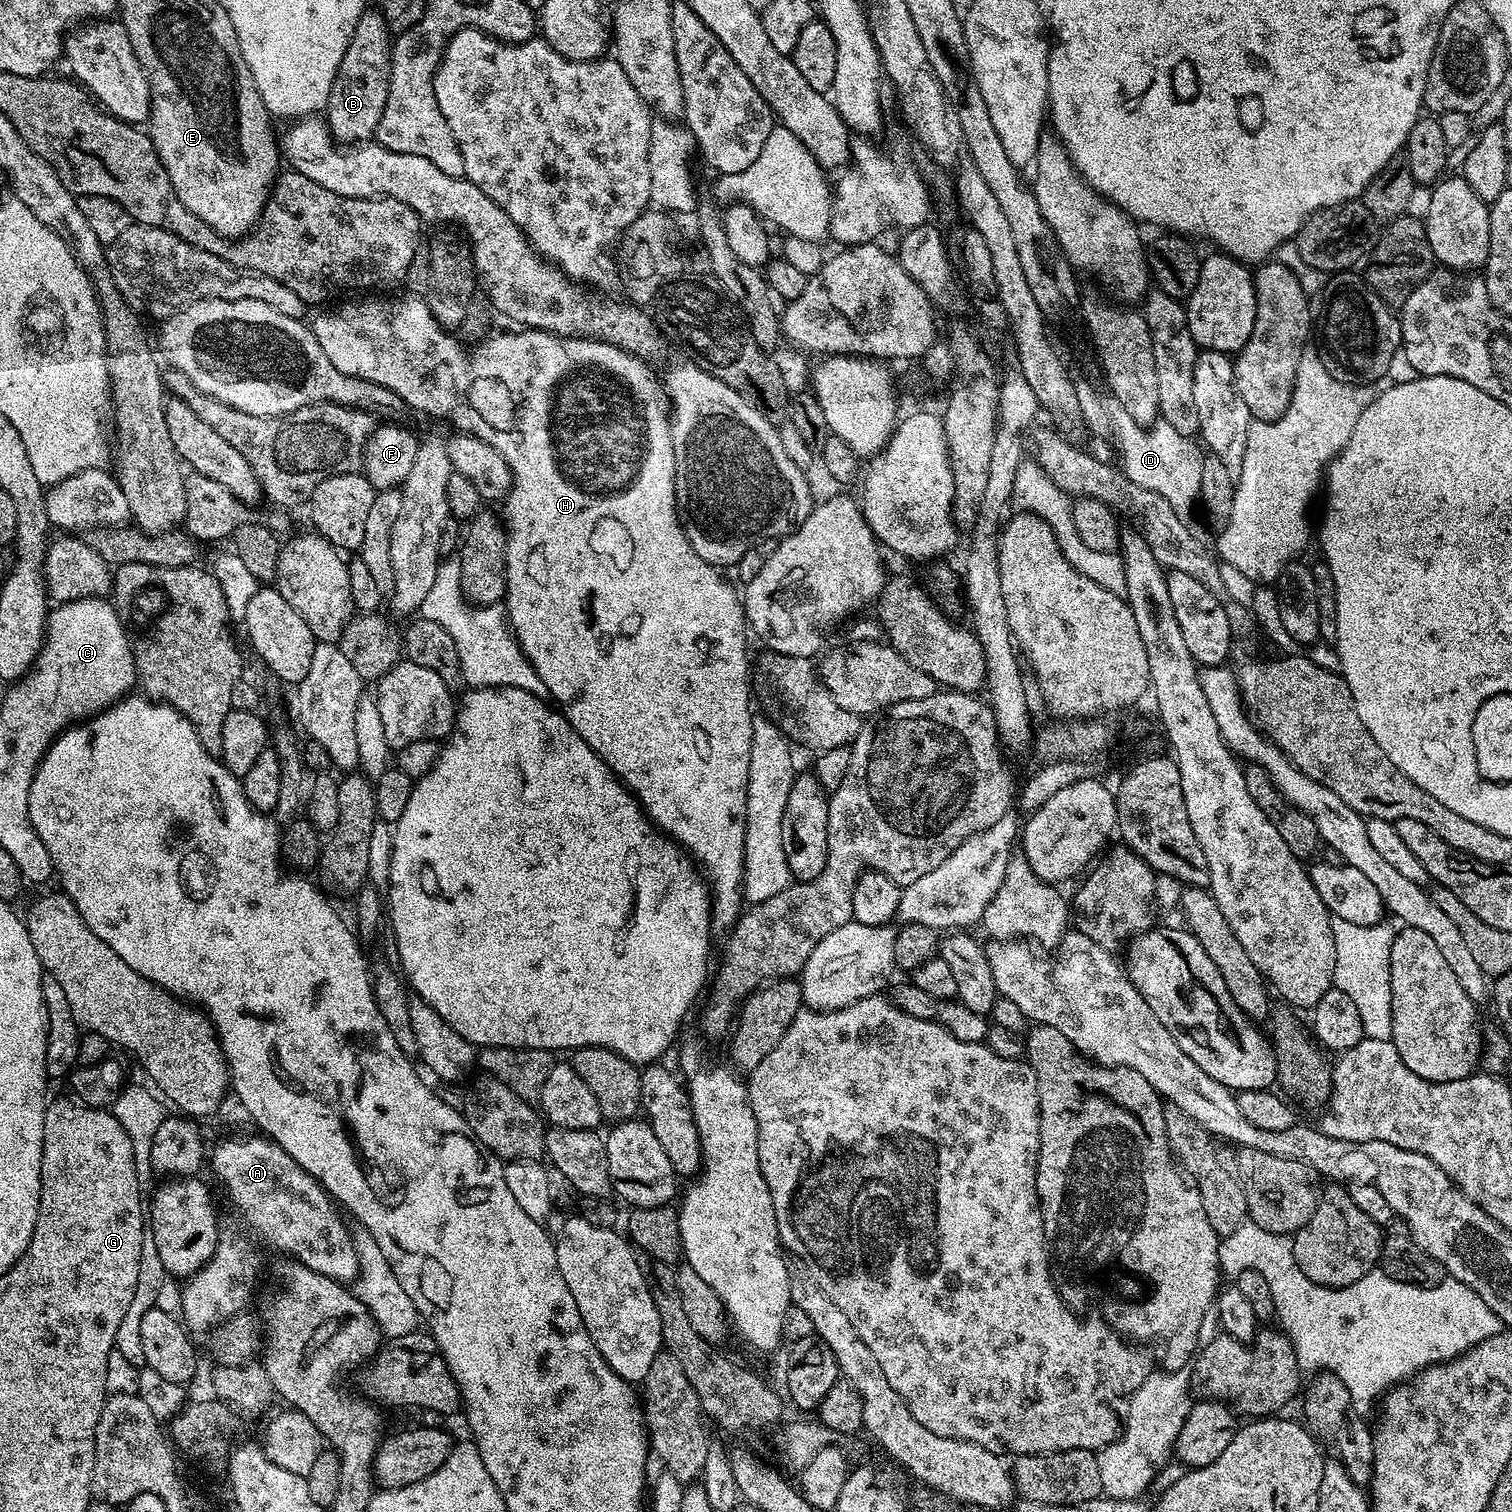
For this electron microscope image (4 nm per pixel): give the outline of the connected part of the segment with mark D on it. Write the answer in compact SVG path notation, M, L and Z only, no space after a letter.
M1117 411L1115 415L1116 417L1112 420L1112 432L1116 435L1116 442L1120 446L1120 454L1124 458L1122 472L1127 483L1129 485L1136 484L1132 486L1166 498L1166 502L1170 502L1170 506L1174 506L1177 514L1185 518L1191 517L1192 507L1196 508L1200 499L1199 487L1202 483L1203 455L1202 450L1195 444L1197 441L1193 437L1183 437L1182 434L1178 434L1170 422L1161 418L1157 419L1155 424L1145 426L1134 422L1134 418L1130 418L1124 412Z

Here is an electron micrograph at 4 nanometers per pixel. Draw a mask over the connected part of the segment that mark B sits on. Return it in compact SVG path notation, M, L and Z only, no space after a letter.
M365 10L358 18L358 26L354 26L354 34L350 38L346 54L342 54L336 80L328 95L328 130L332 133L333 140L344 146L363 144L375 137L390 90L394 40L390 35L390 24L385 13L383 16L380 12L372 11Z

